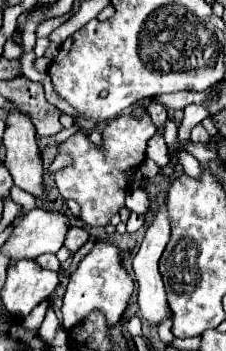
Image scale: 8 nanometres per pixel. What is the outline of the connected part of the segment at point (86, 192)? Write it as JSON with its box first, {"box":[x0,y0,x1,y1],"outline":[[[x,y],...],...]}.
{"box":[56,115,156,227],"outline":[[[118,115],[112,119],[112,123],[106,125],[106,131],[102,131],[104,139],[104,151],[96,149],[88,135],[74,133],[70,139],[66,139],[60,149],[64,153],[70,153],[74,163],[62,171],[56,171],[56,187],[64,201],[74,199],[80,205],[80,219],[90,227],[104,227],[108,225],[110,217],[118,213],[120,207],[124,207],[124,199],[130,191],[128,181],[124,179],[124,171],[130,167],[140,167],[140,163],[146,159],[146,147],[152,135],[156,133],[156,125],[152,123],[150,115],[134,117],[134,115]]]}

